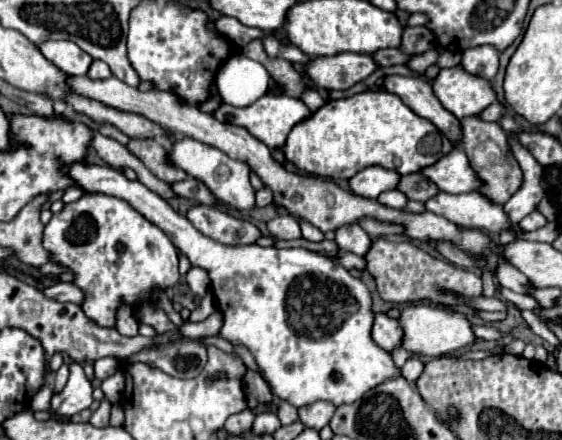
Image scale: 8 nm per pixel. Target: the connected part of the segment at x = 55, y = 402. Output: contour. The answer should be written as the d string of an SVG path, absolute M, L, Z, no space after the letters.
M72 363L72 375L66 383L66 387L60 393L52 395L50 401L50 413L58 417L72 417L74 413L80 413L82 409L88 409L92 403L92 385L86 379L82 367L78 363Z

